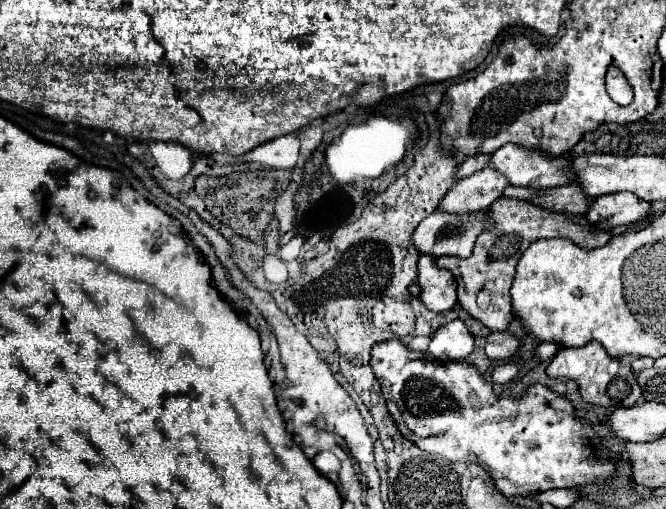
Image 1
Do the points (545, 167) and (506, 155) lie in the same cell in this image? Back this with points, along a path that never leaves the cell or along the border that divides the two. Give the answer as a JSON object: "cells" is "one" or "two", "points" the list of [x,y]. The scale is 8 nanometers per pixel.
{"cells":"one","points":[[525,157]]}

